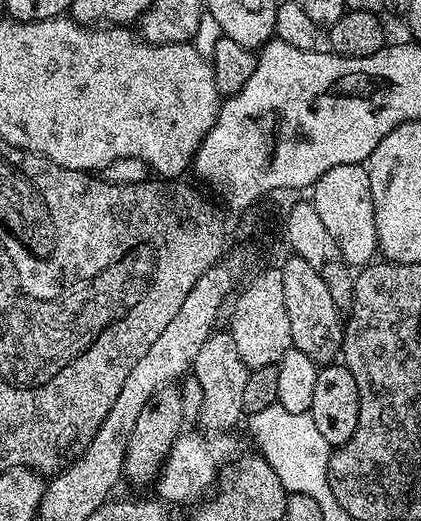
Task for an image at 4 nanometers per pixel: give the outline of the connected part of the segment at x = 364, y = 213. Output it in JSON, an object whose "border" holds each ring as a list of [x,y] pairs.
{"border":[[[339,164],[339,168],[331,168],[331,172],[323,172],[323,176],[319,176],[319,180],[311,187],[311,193],[313,193],[311,201],[315,212],[319,212],[319,220],[323,220],[323,228],[327,228],[327,232],[331,232],[331,236],[337,242],[340,257],[357,268],[372,263],[378,257],[379,247],[375,228],[375,204],[371,196],[368,169],[361,164]]]}

